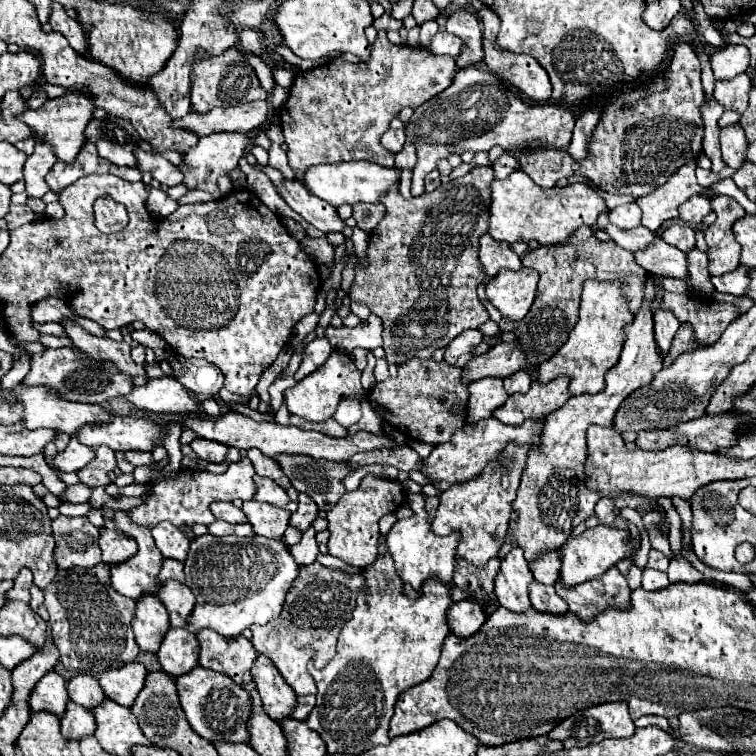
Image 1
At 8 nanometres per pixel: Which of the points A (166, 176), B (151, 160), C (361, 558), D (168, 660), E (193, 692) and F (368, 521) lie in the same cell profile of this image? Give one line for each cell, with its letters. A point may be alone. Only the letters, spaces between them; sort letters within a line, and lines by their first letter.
A B
C F
D
E

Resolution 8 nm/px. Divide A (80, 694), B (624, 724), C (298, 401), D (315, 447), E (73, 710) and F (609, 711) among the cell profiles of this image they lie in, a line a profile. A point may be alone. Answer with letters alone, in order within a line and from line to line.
A
B F
C
D
E

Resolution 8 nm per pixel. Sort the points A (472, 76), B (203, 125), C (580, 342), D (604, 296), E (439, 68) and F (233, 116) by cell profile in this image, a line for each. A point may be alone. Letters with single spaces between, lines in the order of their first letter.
A
B F
C D
E

